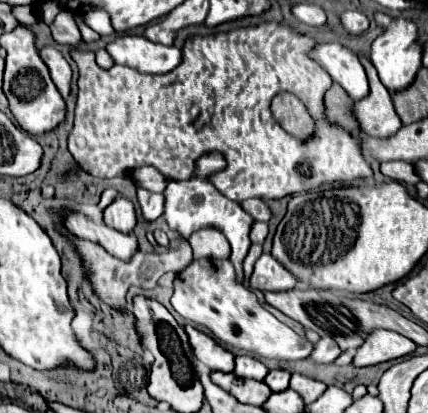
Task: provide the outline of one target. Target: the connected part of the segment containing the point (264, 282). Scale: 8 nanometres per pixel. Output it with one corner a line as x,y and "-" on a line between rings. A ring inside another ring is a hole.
263,254
257,264
255,264
255,272
251,276
251,288
259,288
261,292
265,290
293,290
297,286
297,278
293,278
293,274
289,274
289,270
285,270
285,266
281,266
281,262
277,262
271,254

